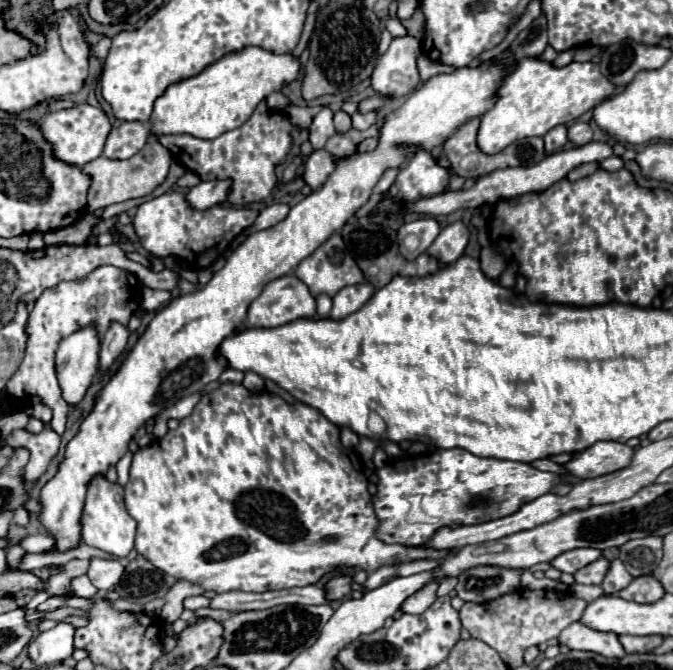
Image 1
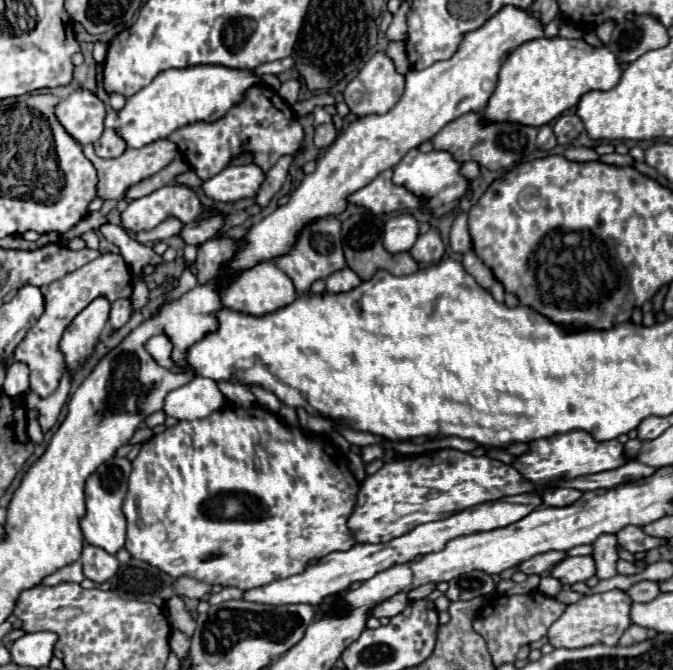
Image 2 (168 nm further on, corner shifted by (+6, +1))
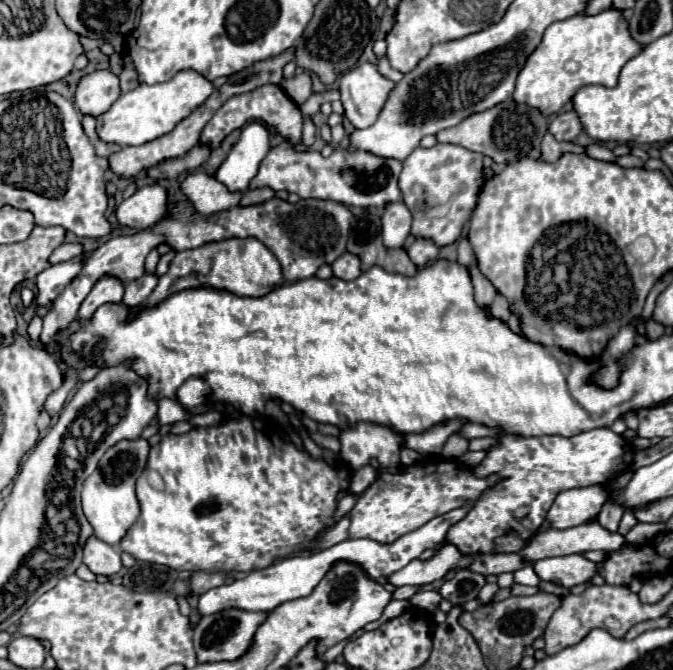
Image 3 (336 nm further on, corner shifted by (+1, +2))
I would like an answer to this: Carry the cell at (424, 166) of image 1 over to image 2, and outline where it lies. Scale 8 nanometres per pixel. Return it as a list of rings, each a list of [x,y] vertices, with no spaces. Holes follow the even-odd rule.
[[[419,149],[409,151],[399,165],[393,169],[393,183],[403,185],[415,195],[423,195],[429,199],[435,199],[435,215],[443,215],[445,211],[451,211],[459,199],[465,193],[467,179],[459,175],[459,165],[453,161],[453,157],[445,151],[431,151],[431,153],[421,153]]]

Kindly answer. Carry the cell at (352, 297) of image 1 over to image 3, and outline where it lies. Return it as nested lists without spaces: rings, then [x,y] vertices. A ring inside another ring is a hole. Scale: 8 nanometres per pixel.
[[[344,252],[344,256],[340,256],[332,262],[332,272],[342,280],[356,280],[362,274],[358,256],[354,256],[350,252]]]

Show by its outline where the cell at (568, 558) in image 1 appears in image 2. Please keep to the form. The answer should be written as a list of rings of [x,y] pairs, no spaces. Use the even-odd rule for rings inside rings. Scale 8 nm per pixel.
[[[547,551],[547,553],[535,555],[535,557],[531,557],[529,561],[521,563],[519,569],[521,569],[523,573],[527,573],[527,575],[531,575],[531,573],[545,575],[545,573],[549,573],[559,561],[563,561],[565,557],[567,557],[565,551]]]

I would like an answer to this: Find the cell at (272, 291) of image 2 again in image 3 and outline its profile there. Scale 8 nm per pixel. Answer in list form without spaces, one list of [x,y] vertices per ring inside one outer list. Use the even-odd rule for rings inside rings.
[[[228,238],[220,242],[208,242],[204,246],[176,252],[174,260],[170,262],[170,268],[164,276],[160,276],[158,286],[148,298],[148,306],[154,306],[168,298],[174,292],[196,288],[196,286],[212,286],[230,290],[238,296],[264,296],[272,288],[280,286],[282,280],[282,268],[276,260],[276,256],[256,238]]]

